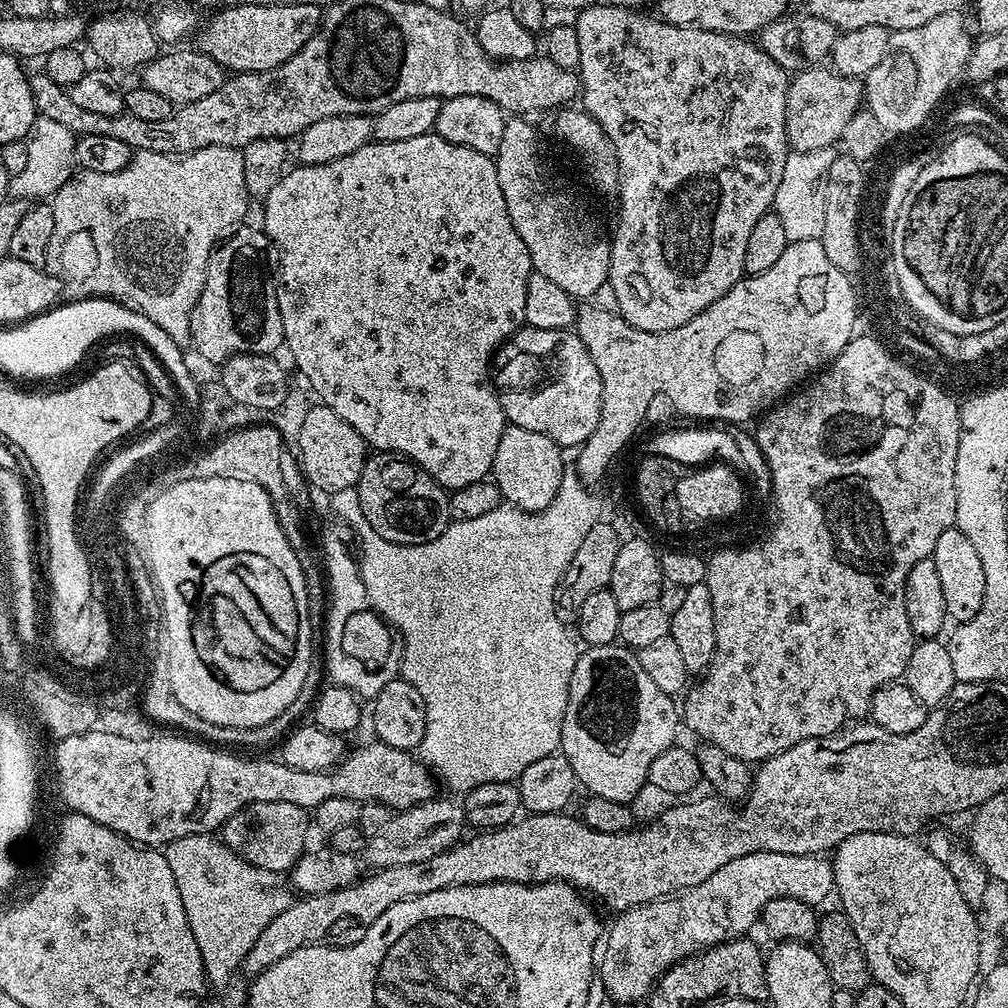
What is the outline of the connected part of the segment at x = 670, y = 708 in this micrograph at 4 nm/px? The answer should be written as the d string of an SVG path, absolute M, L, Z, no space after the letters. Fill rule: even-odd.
M619 642L607 644L606 646L593 644L585 647L583 651L577 655L574 674L570 674L570 690L566 698L566 708L562 714L559 751L566 758L566 762L570 762L570 767L572 767L576 775L576 783L583 791L585 788L585 793L597 796L598 798L610 798L610 802L622 802L623 804L632 802L632 799L634 799L643 788L646 788L648 784L650 762L652 762L654 758L658 758L658 754L662 754L662 750L673 747L673 745L677 743L676 724L678 728L677 701L673 699L673 697L666 695L666 693L647 676L646 670L642 670L642 662L640 661L639 655L637 655L633 649L625 648L624 645Z

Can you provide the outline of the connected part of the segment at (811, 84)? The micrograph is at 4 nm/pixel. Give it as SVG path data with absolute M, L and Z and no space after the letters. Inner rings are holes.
M808 66L791 77L786 98L786 134L795 151L832 148L843 137L846 122L862 108L862 84L828 66Z

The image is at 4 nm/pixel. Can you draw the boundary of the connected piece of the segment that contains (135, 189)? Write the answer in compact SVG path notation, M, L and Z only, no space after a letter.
M210 146L179 158L170 156L167 152L137 151L128 164L118 170L118 174L77 171L57 190L55 196L51 197L50 203L54 210L54 234L50 237L50 250L46 250L44 268L51 276L60 280L63 291L73 292L73 297L76 298L113 300L115 304L120 304L131 312L142 314L142 318L150 318L150 322L154 322L158 330L166 330L166 334L170 334L176 344L184 346L190 341L190 314L202 294L202 286L208 276L208 259L212 257L212 251L217 244L245 223L244 215L248 212L250 197L246 190L241 149Z

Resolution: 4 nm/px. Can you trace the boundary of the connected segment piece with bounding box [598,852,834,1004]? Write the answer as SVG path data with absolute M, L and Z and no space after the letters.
M755 852L734 858L734 862L726 862L726 866L714 870L710 878L698 882L698 886L619 913L612 929L609 932L607 929L602 944L602 955L598 960L599 987L601 984L609 998L620 1004L643 1001L661 974L673 968L679 960L697 956L727 940L747 937L751 933L748 931L757 927L766 902L774 902L774 898L794 898L798 902L820 906L833 892L832 861L823 855Z

